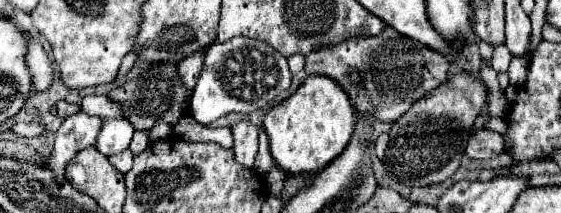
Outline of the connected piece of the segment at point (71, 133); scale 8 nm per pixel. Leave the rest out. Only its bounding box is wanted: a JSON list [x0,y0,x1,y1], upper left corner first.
[46,111,100,181]

